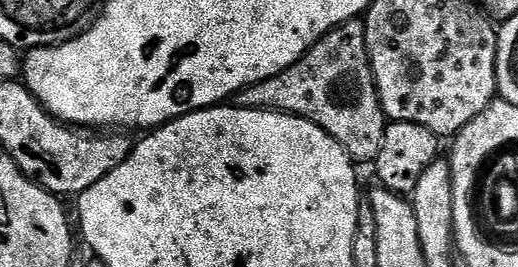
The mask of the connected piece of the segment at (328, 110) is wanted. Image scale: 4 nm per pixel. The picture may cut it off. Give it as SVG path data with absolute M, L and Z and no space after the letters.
M362 18L345 21L340 27L325 33L296 63L289 65L289 69L277 73L277 77L269 77L265 81L257 81L257 85L244 87L233 96L233 103L234 106L250 111L280 111L282 115L301 117L329 133L329 137L333 137L333 141L337 141L337 145L341 145L348 157L359 165L370 164L379 156L381 141L385 141L389 122L377 93Z

